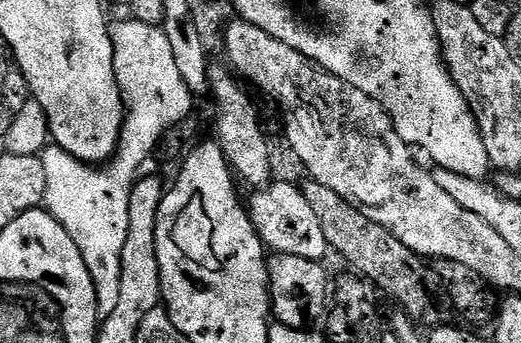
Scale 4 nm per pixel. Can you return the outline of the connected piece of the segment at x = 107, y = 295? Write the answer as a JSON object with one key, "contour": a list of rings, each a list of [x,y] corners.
{"contour":[[[126,20],[114,25],[111,33],[115,76],[125,102],[125,123],[121,126],[117,151],[100,168],[80,162],[55,144],[46,146],[40,155],[47,176],[44,209],[75,240],[75,248],[79,248],[95,284],[97,317],[101,320],[118,307],[120,256],[127,241],[128,205],[132,188],[142,173],[141,165],[154,157],[159,140],[172,126],[190,117],[189,109],[195,101],[183,76],[179,76],[171,48],[158,27]]]}

